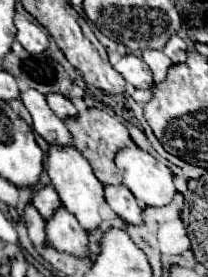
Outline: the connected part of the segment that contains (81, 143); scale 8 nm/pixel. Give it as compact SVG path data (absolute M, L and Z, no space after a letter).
M89 109L89 111L79 113L77 117L65 119L65 125L67 125L67 129L71 131L71 135L73 135L73 139L75 139L75 147L79 149L79 153L81 153L81 155L91 163L91 167L95 169L97 179L99 179L103 185L121 185L121 183L123 183L123 177L121 177L121 171L119 171L117 165L115 165L115 155L117 155L121 149L133 145L125 123L123 123L117 115L111 115L111 113L107 113L107 111Z

